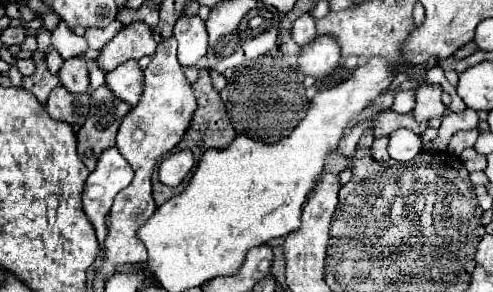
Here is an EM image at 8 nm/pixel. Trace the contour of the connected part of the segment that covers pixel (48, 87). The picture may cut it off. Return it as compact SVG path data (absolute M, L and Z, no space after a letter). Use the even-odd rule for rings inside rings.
M35 51L33 59L35 59L35 63L37 63L37 69L35 69L35 73L33 73L31 77L25 77L25 79L23 79L23 89L27 89L29 93L33 93L35 99L37 99L41 105L45 105L49 93L53 91L53 87L59 85L59 79L47 71L45 53Z

